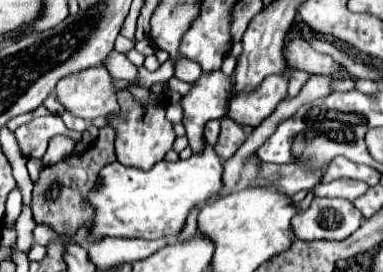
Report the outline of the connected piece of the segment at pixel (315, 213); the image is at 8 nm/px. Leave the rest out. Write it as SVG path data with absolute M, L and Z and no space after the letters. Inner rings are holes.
M314 197L308 211L294 215L294 235L300 241L346 239L362 225L362 213L346 199Z

